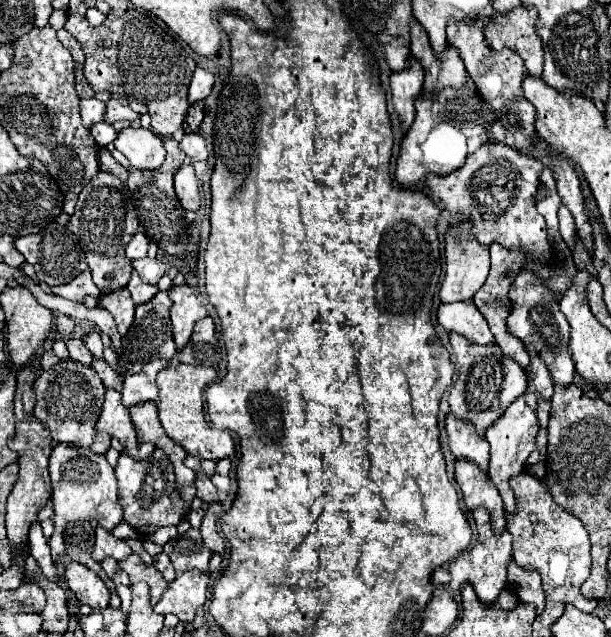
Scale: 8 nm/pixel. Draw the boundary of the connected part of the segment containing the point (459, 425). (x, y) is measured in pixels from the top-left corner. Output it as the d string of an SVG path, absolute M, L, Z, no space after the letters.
M451 413L445 419L445 427L449 433L449 445L457 459L475 461L483 471L489 465L489 443L485 437L479 437L473 423L463 419L455 419Z

